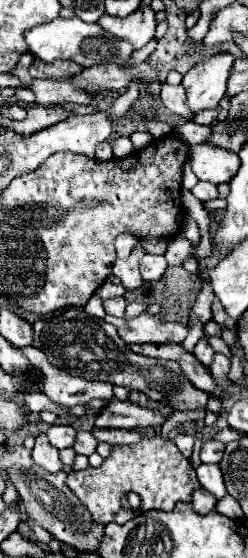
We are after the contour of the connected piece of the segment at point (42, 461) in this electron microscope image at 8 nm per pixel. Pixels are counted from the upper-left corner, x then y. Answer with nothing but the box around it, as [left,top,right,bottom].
[33,433,63,473]

